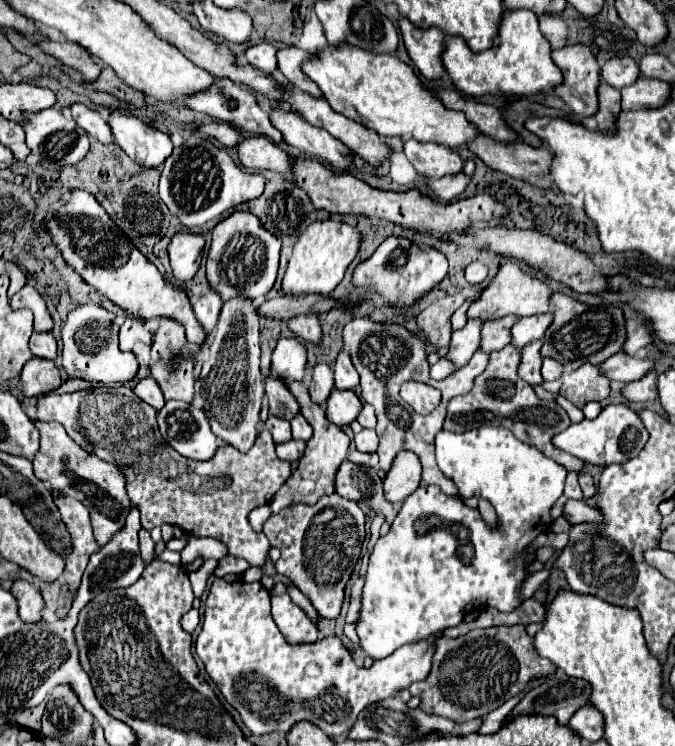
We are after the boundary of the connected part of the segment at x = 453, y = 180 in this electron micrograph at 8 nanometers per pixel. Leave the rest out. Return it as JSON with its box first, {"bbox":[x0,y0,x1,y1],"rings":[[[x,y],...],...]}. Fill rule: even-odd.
{"bbox":[427,172,469,202],"rings":[[[459,172],[459,174],[455,174],[455,176],[443,176],[443,178],[439,178],[439,180],[427,180],[427,188],[429,188],[429,192],[437,198],[437,200],[445,200],[445,202],[449,202],[449,200],[453,200],[455,196],[459,196],[463,190],[465,190],[465,186],[469,184],[469,176],[465,176],[463,172]]]}

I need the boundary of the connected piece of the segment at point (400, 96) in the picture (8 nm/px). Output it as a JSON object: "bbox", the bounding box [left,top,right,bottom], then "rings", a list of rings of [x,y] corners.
{"bbox":[303,44,479,150],"rings":[[[341,44],[337,48],[327,46],[325,50],[321,50],[317,54],[315,60],[309,60],[303,64],[303,72],[321,88],[323,98],[329,102],[329,106],[335,112],[339,112],[355,122],[357,122],[357,114],[359,114],[363,124],[367,128],[375,128],[381,136],[405,136],[405,134],[409,134],[419,142],[435,142],[435,144],[443,144],[443,146],[455,150],[455,148],[467,146],[469,140],[475,140],[479,134],[479,130],[473,124],[469,124],[469,120],[465,118],[463,112],[447,110],[443,106],[443,102],[421,84],[421,80],[413,72],[413,68],[395,56],[365,52],[365,50],[349,46],[349,44]]]}

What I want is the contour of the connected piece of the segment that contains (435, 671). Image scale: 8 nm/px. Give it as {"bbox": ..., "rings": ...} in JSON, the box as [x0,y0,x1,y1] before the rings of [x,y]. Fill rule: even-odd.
{"bbox":[409,626,557,724],"rings":[[[491,626],[481,630],[471,630],[465,636],[459,638],[437,638],[435,640],[435,654],[433,654],[433,666],[429,676],[423,682],[413,682],[409,686],[411,696],[419,696],[421,704],[419,708],[423,712],[435,712],[437,716],[445,716],[453,720],[455,724],[469,722],[473,718],[487,716],[495,708],[499,708],[503,702],[507,702],[511,696],[521,692],[525,684],[533,676],[551,676],[557,672],[557,668],[537,654],[533,648],[533,638],[527,636],[525,626]]]}

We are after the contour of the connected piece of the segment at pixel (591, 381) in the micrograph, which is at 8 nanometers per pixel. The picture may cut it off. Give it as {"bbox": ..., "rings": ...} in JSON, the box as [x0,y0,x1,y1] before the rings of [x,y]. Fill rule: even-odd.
{"bbox":[559,364,609,408],"rings":[[[583,364],[573,372],[565,372],[561,378],[559,396],[583,408],[587,402],[603,402],[609,396],[609,380],[593,364]]]}

